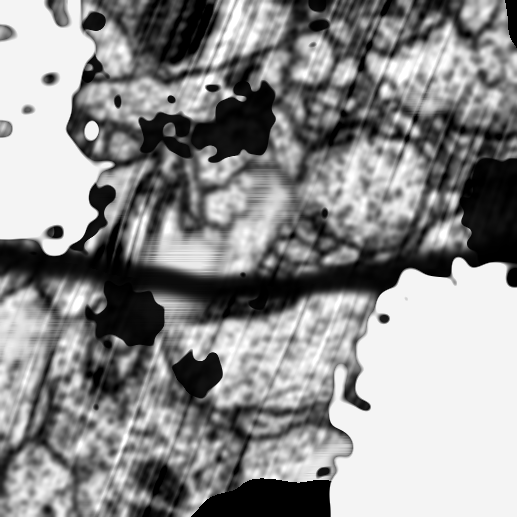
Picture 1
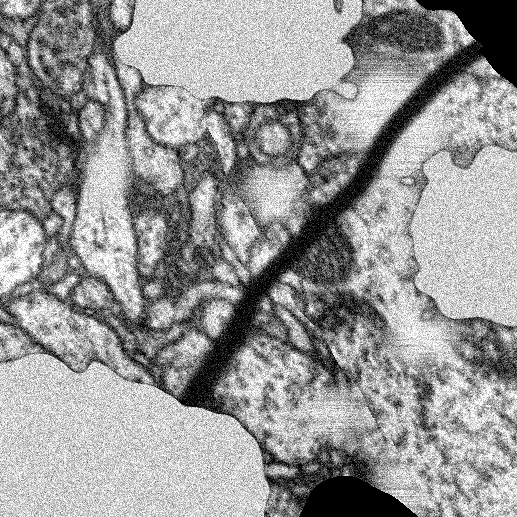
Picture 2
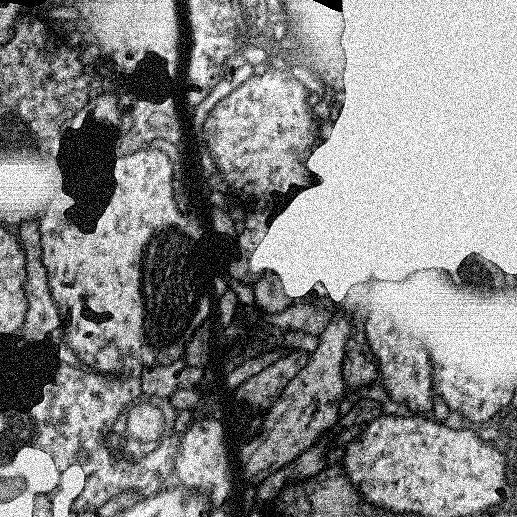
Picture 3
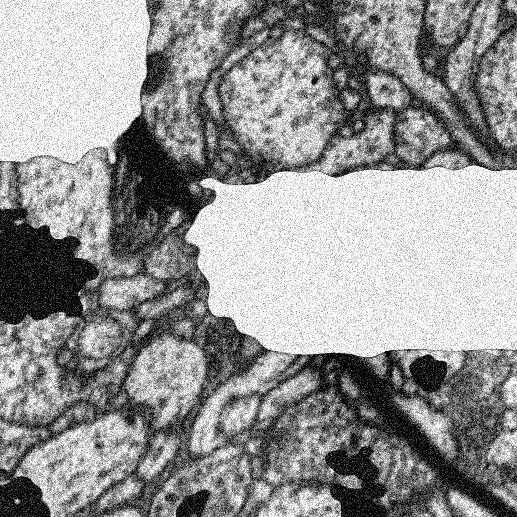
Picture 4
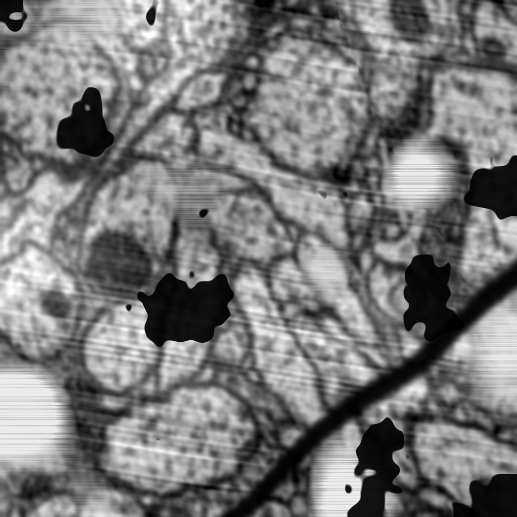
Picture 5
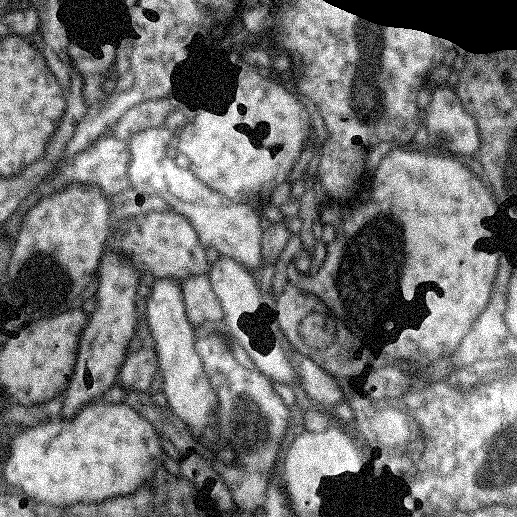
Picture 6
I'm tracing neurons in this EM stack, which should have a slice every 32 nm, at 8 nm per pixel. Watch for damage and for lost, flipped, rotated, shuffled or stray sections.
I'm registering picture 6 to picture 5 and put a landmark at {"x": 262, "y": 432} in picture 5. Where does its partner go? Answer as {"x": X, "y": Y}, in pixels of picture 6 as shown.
{"x": 162, "y": 455}

